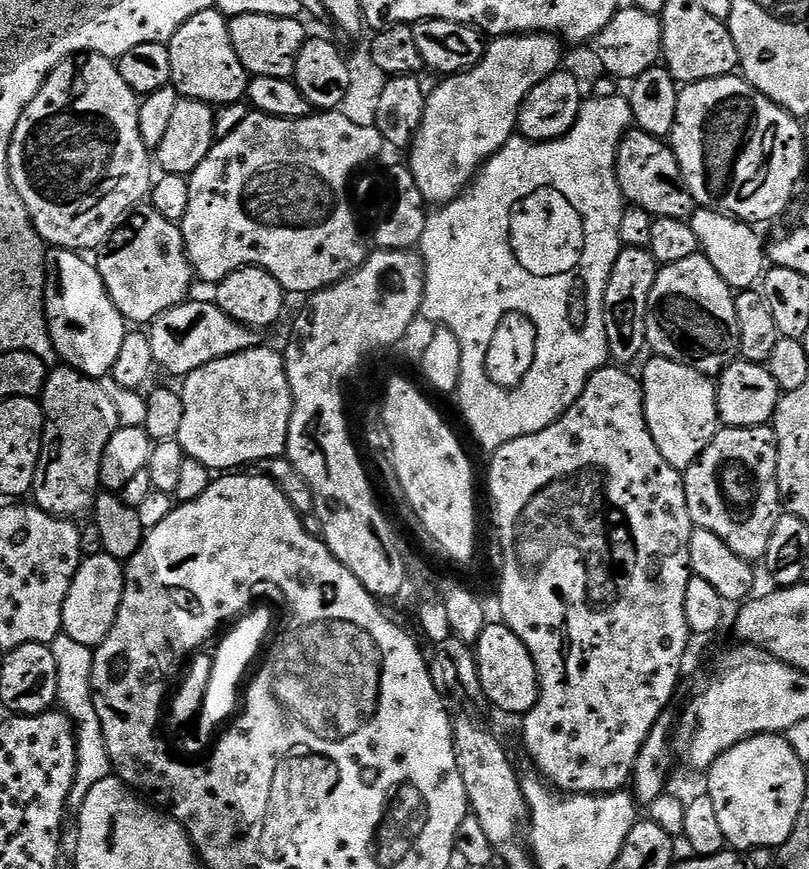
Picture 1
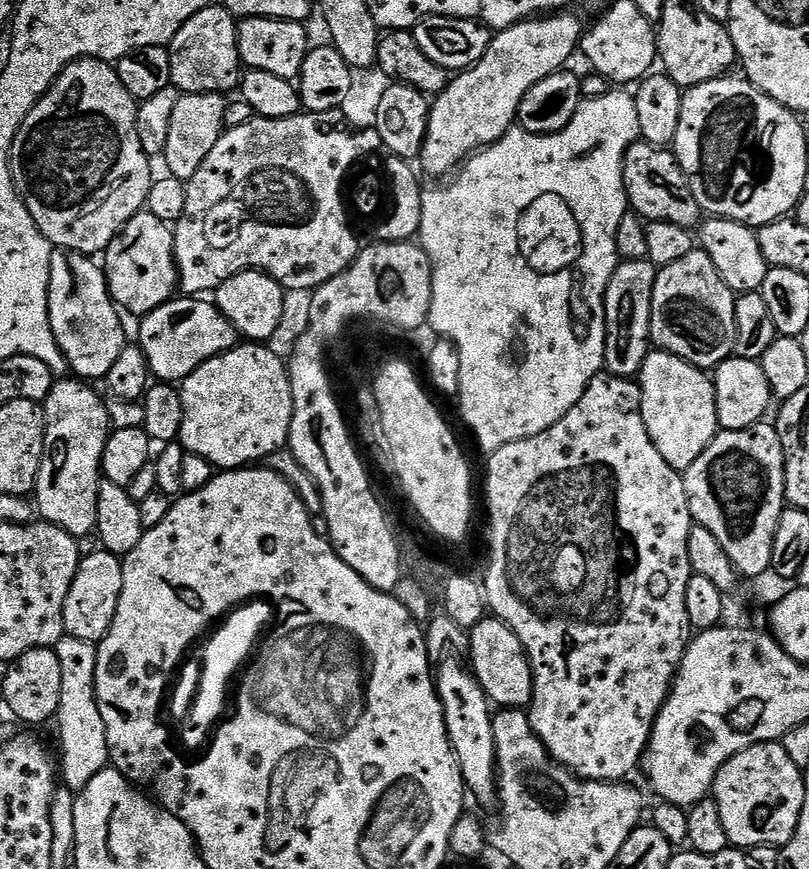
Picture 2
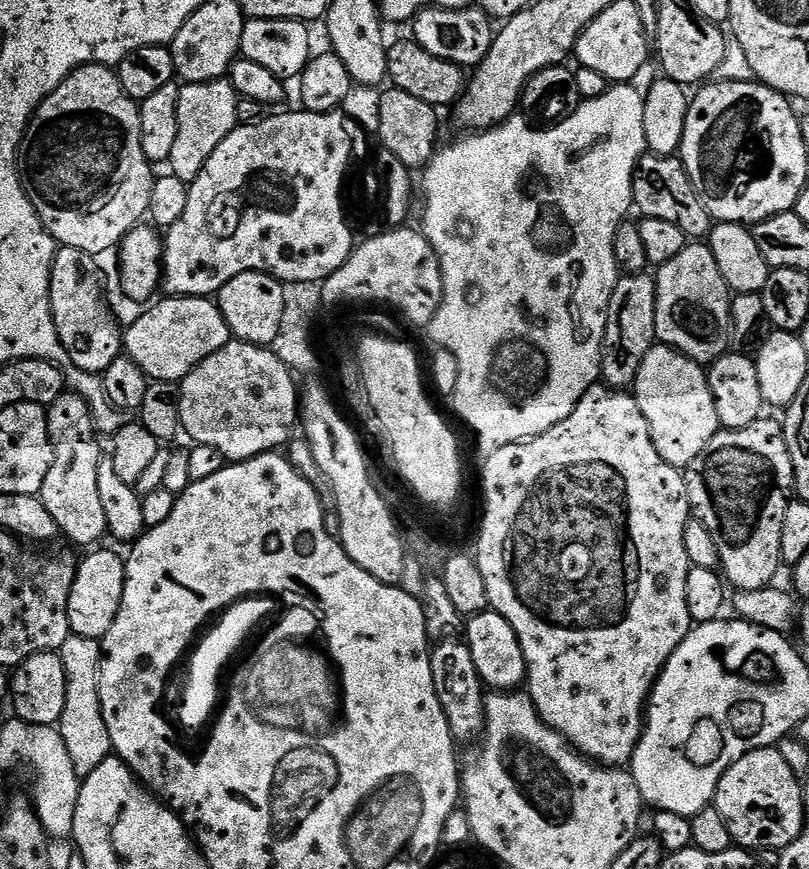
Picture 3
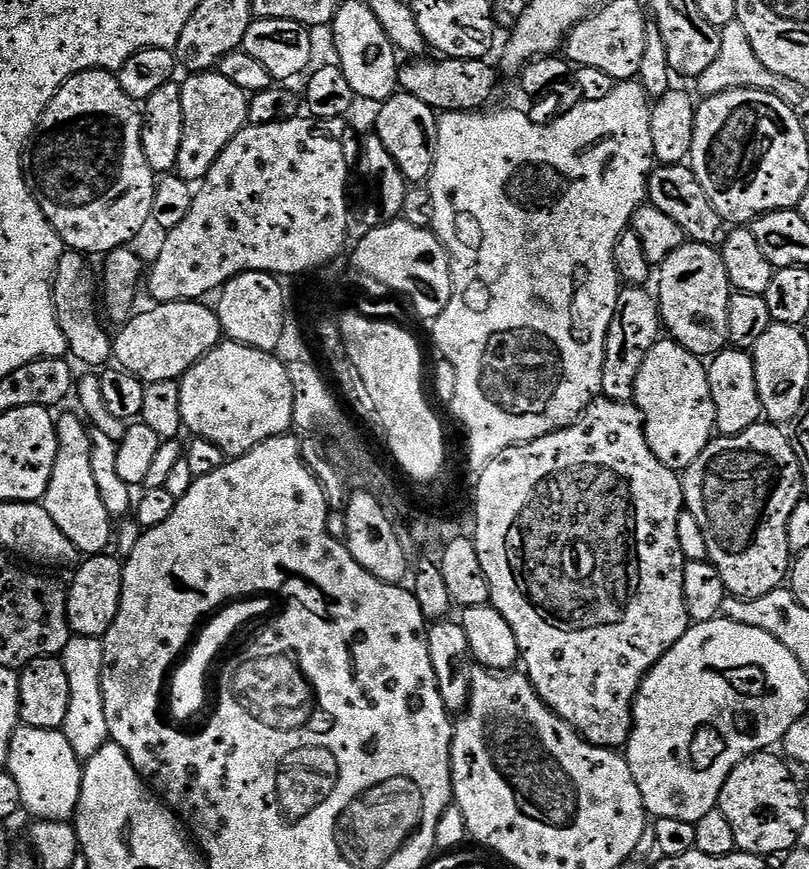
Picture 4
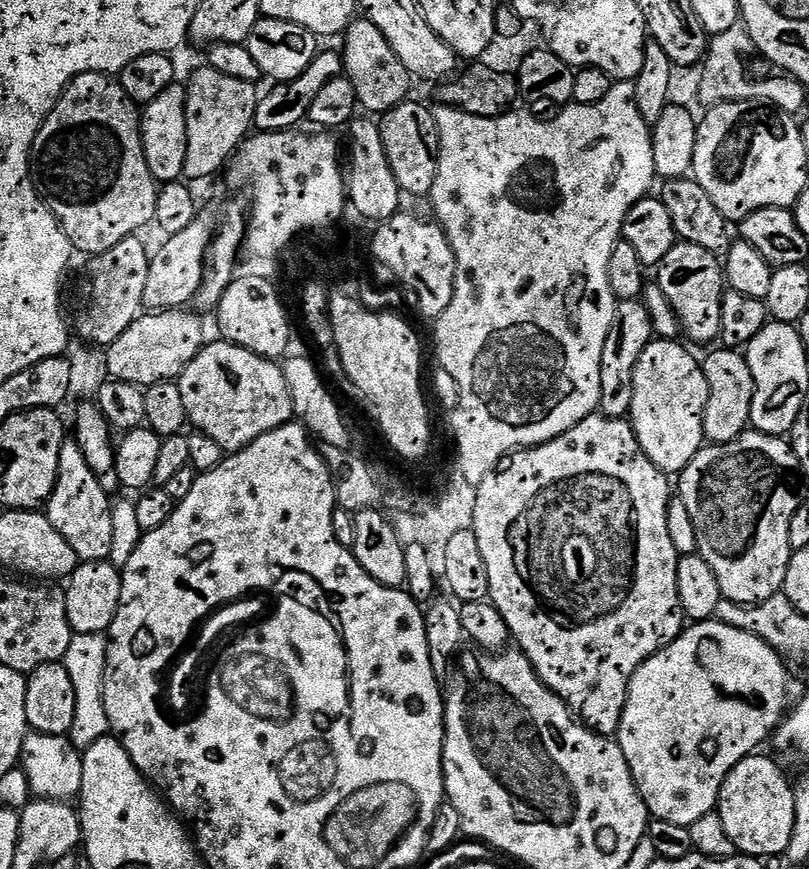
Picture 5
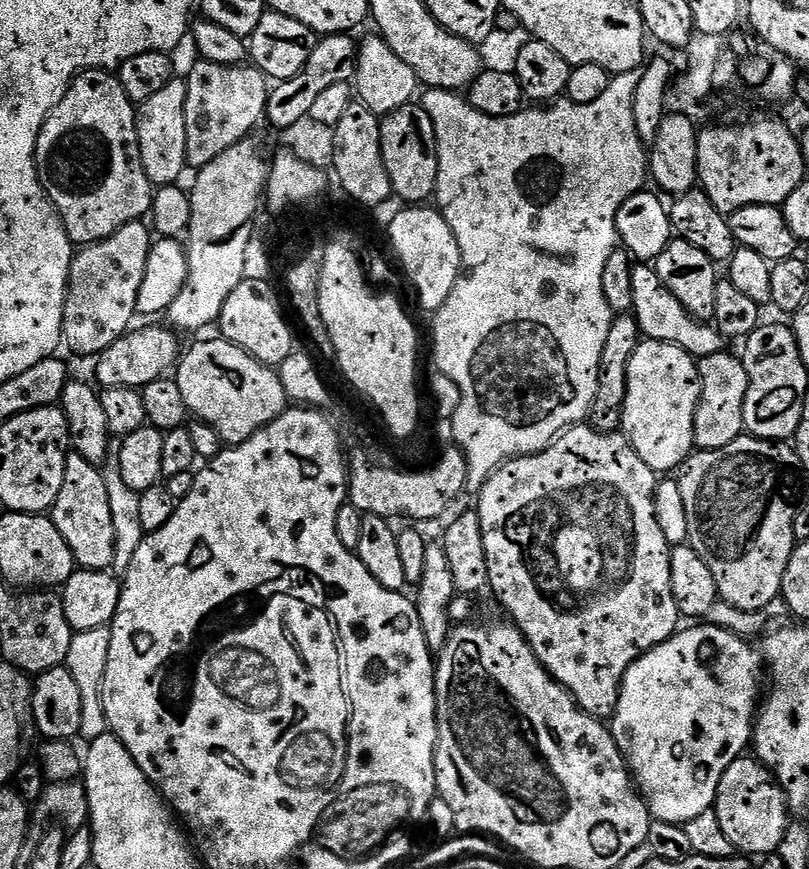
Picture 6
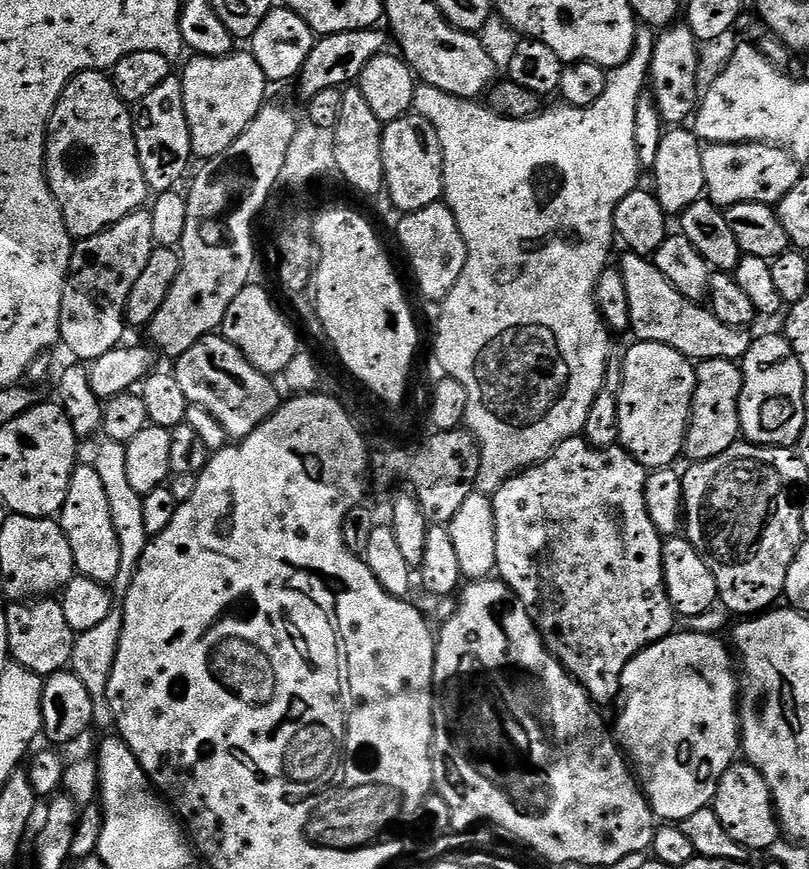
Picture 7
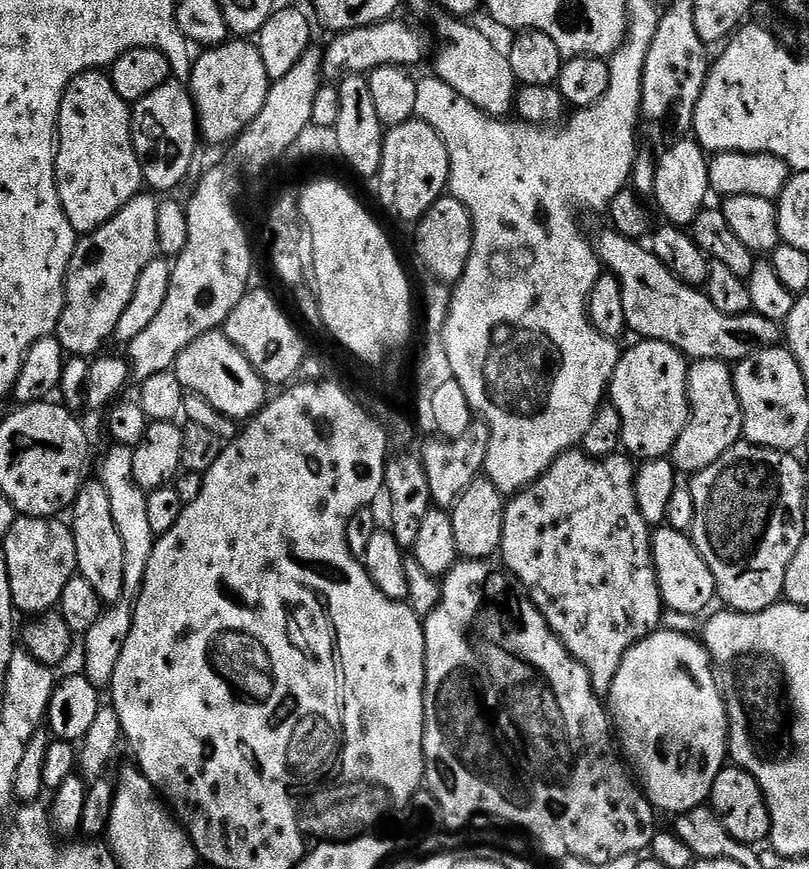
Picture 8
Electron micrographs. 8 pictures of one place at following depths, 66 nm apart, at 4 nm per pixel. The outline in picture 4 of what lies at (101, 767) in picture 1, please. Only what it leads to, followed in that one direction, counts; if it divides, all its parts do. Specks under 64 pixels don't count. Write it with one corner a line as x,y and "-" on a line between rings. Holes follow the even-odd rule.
73,635
60,651
58,659
66,670
66,678
70,678
70,706
66,709
66,722
62,730
70,741
70,746
74,746
74,754
78,754
81,762
87,762
110,740
100,677
104,665
104,641
98,636

